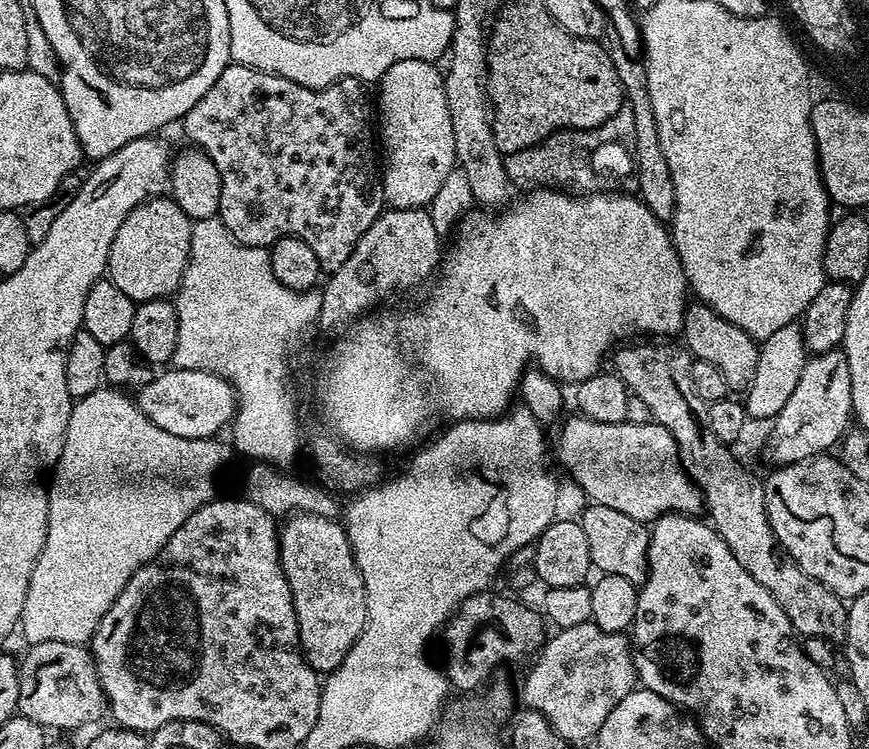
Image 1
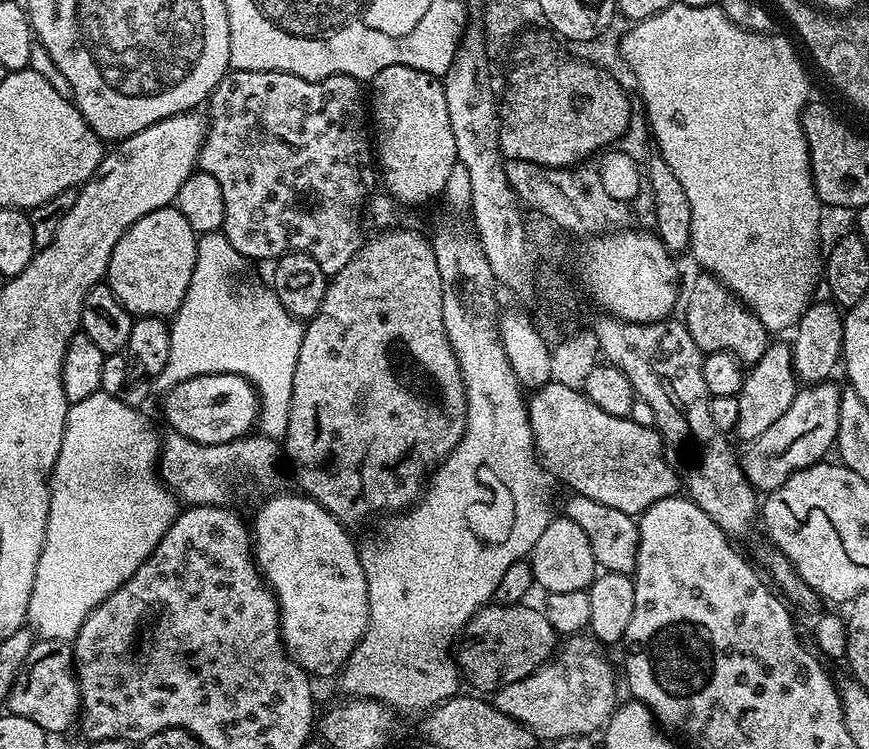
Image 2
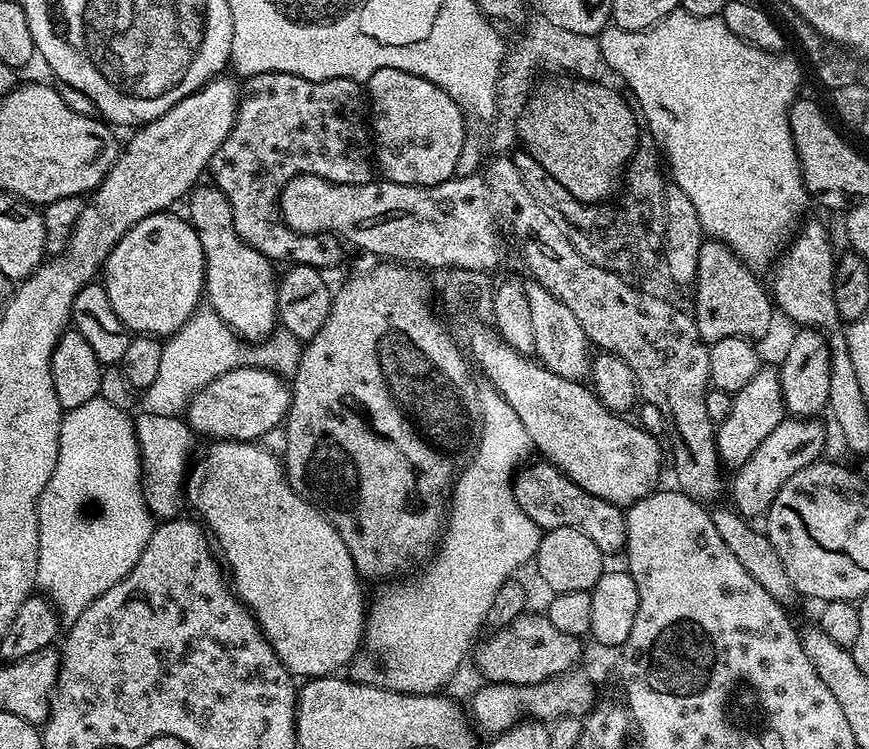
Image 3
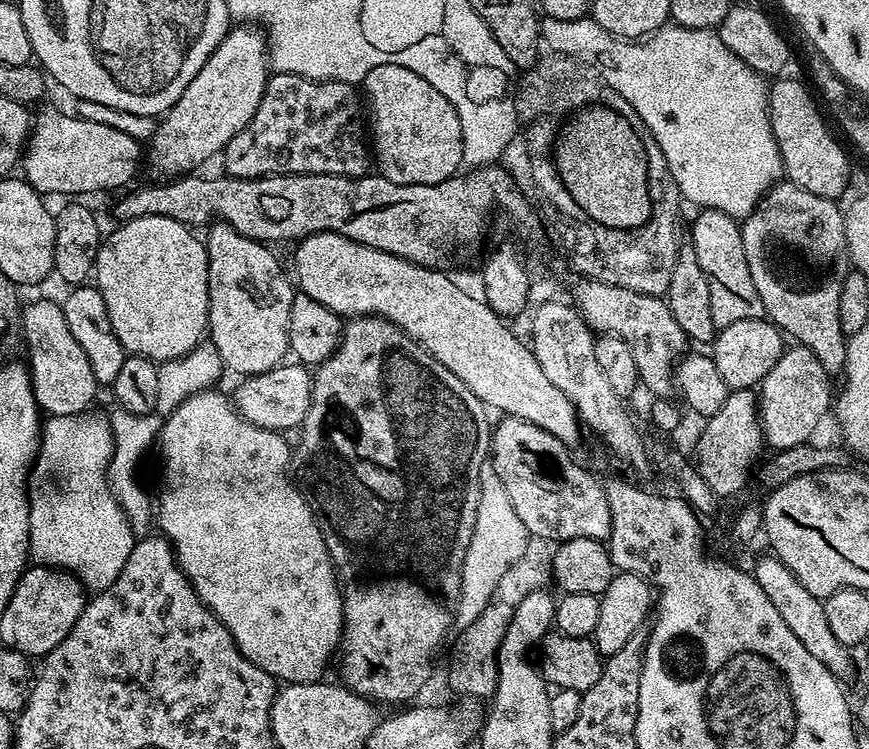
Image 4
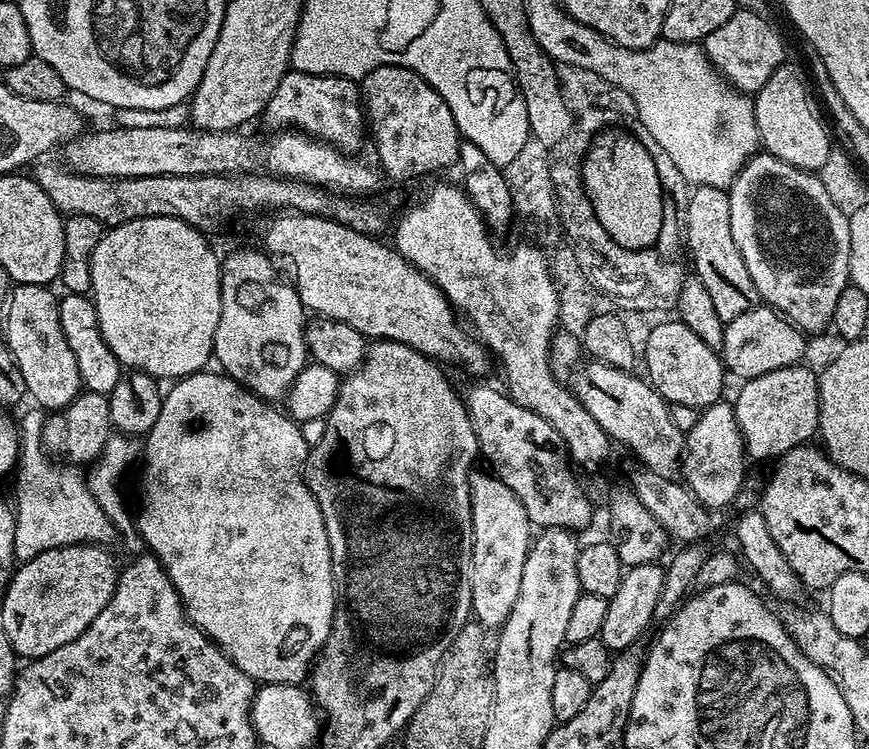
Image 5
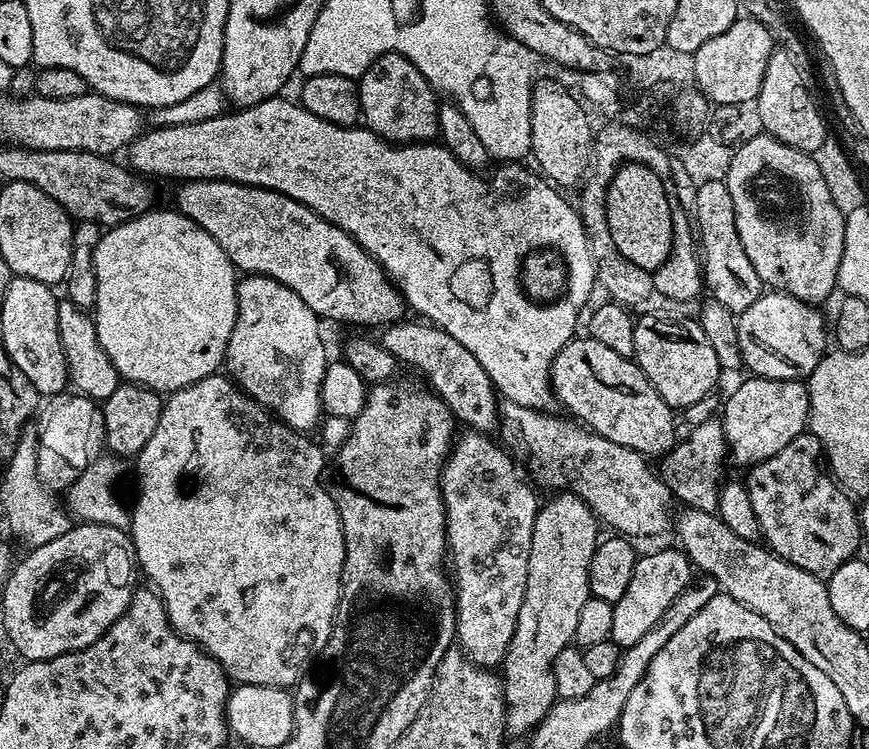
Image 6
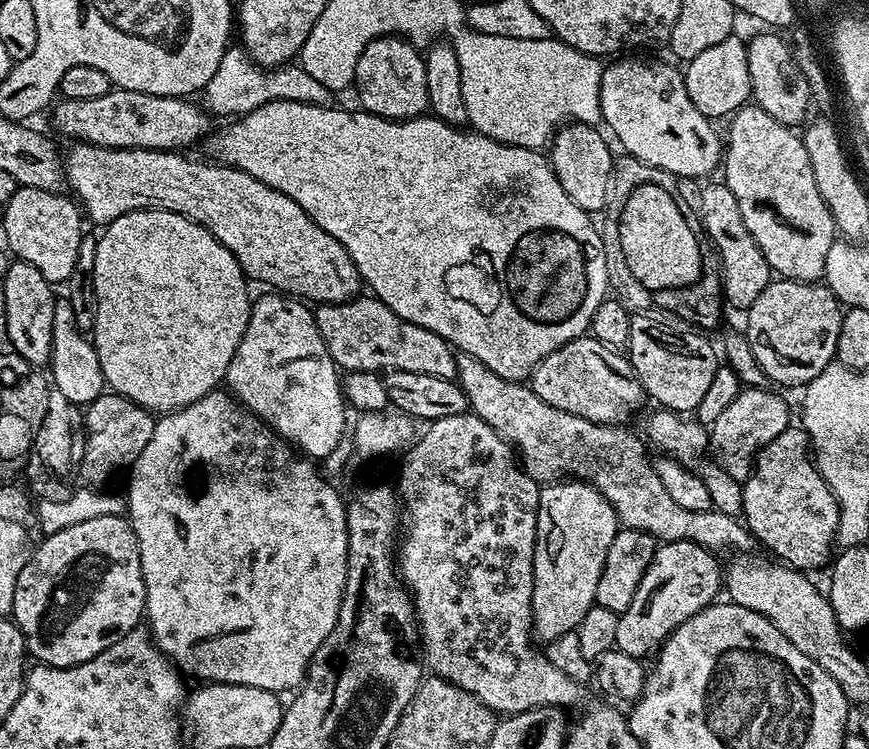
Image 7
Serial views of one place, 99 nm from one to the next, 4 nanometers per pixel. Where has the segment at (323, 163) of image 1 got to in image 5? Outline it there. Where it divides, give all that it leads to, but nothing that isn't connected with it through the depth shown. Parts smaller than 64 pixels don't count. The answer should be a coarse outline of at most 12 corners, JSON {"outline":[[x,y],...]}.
{"outline":[[290,70],[262,113],[356,154],[366,140],[357,81]]}

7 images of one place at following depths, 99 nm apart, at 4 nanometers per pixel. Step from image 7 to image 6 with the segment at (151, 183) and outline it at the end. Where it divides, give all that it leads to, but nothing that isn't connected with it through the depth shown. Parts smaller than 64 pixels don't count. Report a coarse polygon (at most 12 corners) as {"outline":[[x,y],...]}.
{"outline":[[185,180],[175,207],[241,273],[325,321],[387,326],[404,299],[302,202]]}

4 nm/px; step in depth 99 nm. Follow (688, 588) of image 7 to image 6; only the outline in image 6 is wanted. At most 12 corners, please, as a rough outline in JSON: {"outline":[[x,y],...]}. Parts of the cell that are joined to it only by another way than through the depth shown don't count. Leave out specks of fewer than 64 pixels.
{"outline":[[679,547],[641,555],[612,605],[611,640],[634,646],[693,580]]}

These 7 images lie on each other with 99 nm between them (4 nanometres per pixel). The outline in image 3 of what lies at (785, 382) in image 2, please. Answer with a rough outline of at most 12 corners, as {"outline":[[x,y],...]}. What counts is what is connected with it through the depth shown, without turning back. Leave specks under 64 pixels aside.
{"outline":[[761,366],[716,428],[725,465],[739,466],[786,418],[780,374]]}

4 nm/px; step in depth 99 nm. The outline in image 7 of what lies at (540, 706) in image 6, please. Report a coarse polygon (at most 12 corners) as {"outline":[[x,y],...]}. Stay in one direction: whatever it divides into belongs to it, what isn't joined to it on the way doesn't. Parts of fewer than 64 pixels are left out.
{"outline":[[594,486],[541,487],[532,631],[596,604],[616,511]]}

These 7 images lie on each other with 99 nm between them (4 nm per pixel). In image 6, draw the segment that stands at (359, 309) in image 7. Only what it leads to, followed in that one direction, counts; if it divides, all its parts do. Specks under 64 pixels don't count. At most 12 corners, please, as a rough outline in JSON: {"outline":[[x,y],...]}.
{"outline":[[389,324],[382,343],[413,364],[465,429],[495,433],[490,374],[444,328]]}

